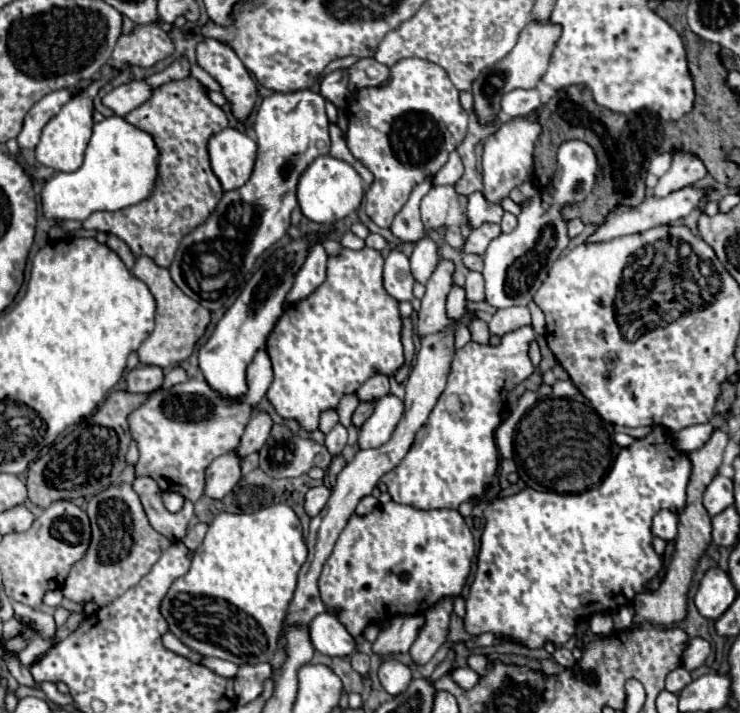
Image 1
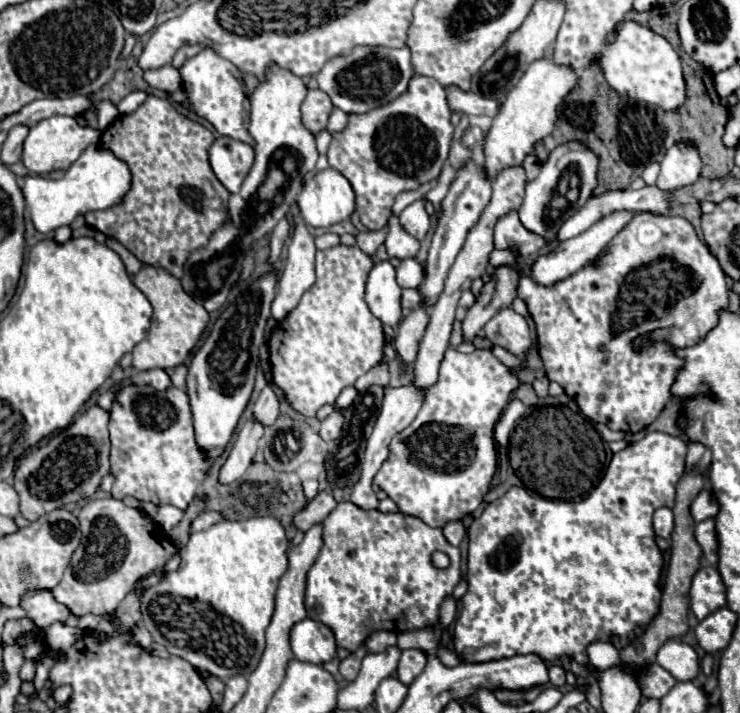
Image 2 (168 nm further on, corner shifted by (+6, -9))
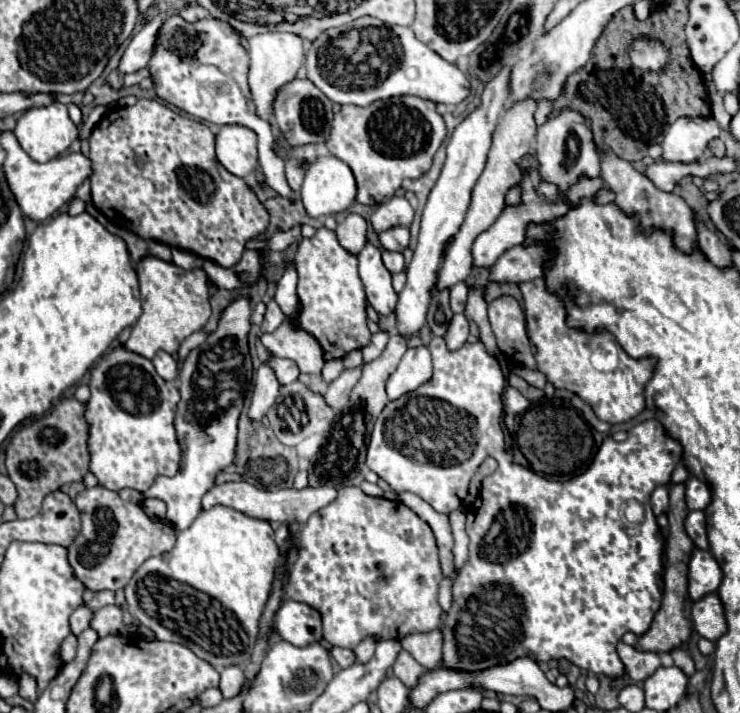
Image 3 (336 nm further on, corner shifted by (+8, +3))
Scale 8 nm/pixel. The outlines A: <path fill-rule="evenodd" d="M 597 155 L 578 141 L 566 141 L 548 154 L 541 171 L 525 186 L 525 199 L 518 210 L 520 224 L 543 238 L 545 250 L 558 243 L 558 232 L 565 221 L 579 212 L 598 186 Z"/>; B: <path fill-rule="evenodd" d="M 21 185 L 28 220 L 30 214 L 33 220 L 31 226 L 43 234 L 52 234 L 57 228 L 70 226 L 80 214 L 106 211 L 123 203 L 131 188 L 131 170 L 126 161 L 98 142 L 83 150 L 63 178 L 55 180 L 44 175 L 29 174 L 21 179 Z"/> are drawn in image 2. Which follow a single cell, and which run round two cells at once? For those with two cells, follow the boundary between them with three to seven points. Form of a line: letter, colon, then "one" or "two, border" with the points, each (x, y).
A: one
B: one

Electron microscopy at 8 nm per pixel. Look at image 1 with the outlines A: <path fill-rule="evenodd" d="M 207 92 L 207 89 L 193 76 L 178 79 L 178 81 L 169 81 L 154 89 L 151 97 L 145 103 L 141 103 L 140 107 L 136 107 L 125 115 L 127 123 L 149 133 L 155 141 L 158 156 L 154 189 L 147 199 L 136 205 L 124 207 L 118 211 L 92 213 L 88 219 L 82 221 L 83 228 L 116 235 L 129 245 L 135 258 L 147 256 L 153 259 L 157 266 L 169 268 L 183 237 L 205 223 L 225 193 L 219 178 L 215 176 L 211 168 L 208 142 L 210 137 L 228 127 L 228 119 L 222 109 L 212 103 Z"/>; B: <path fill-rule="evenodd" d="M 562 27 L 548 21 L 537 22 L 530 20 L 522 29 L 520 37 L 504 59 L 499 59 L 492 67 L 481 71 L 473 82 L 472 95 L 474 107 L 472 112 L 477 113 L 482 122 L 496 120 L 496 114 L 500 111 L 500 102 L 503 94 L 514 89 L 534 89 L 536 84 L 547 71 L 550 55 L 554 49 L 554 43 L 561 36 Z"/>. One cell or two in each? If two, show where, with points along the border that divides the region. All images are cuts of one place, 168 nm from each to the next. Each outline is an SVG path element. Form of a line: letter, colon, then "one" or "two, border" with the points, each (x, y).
A: one
B: one

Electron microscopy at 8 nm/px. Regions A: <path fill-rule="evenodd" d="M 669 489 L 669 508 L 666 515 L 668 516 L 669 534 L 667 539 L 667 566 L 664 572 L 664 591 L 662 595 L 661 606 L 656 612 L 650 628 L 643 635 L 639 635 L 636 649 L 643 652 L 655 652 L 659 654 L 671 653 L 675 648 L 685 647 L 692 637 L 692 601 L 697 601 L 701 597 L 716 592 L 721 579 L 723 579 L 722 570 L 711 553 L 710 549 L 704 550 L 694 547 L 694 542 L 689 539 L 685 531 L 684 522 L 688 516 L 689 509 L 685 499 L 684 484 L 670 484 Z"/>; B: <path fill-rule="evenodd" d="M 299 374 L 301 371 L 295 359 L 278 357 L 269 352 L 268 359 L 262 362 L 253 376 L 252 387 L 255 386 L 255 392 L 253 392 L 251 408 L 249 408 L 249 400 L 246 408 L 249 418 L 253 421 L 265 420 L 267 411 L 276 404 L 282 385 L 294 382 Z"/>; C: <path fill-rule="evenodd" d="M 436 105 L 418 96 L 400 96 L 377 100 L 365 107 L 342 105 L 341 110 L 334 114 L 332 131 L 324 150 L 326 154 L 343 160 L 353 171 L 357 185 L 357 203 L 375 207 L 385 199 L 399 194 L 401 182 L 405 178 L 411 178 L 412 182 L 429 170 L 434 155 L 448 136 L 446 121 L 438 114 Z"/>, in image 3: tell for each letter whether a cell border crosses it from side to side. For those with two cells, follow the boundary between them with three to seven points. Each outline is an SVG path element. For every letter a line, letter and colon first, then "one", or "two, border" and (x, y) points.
A: two, border (694, 547), (691, 550), (687, 566), (687, 591), (692, 600)
B: two, border (268, 359), (274, 376), (281, 385)
C: one

